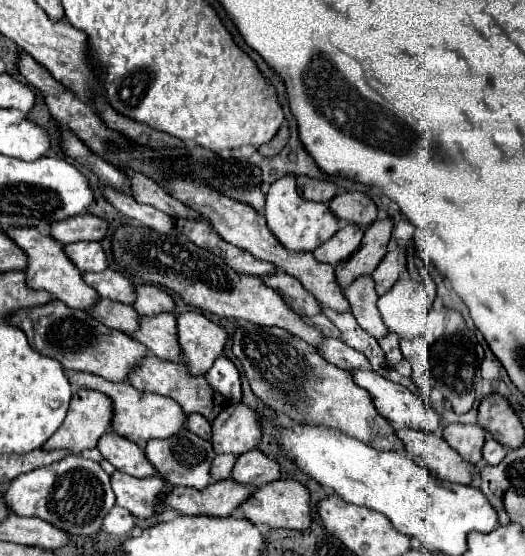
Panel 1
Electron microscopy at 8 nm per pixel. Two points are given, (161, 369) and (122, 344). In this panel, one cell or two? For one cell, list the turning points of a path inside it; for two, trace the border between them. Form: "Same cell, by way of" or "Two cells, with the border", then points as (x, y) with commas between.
Two cells, with the border (127, 379), (127, 377), (139, 366), (139, 363), (142, 362), (142, 360), (145, 357), (149, 356), (149, 353)

